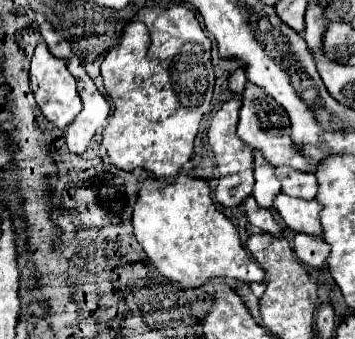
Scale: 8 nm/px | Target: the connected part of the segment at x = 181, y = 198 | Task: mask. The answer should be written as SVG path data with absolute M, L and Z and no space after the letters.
M178 177L170 187L154 187L148 179L140 187L132 215L134 235L148 259L170 281L188 289L206 285L212 277L234 277L244 283L262 283L264 269L242 247L238 229L216 209L208 181Z

